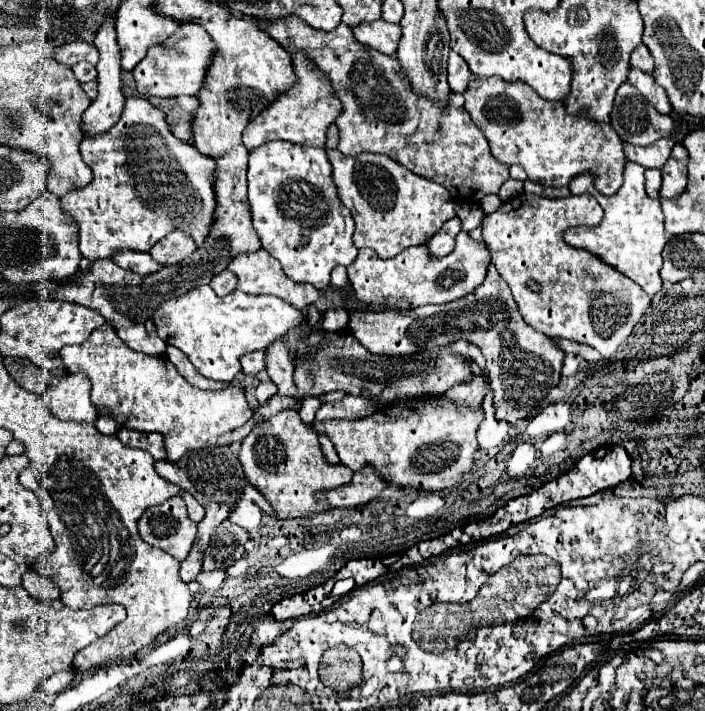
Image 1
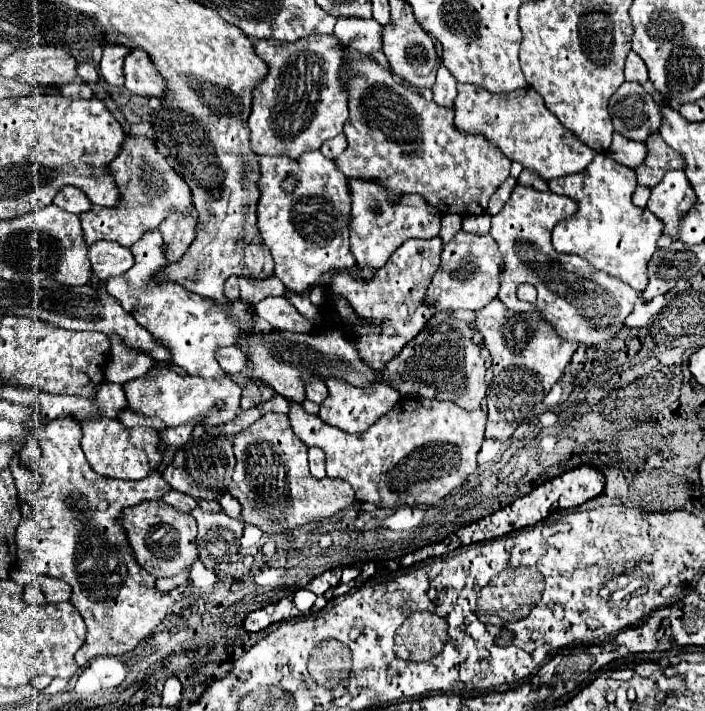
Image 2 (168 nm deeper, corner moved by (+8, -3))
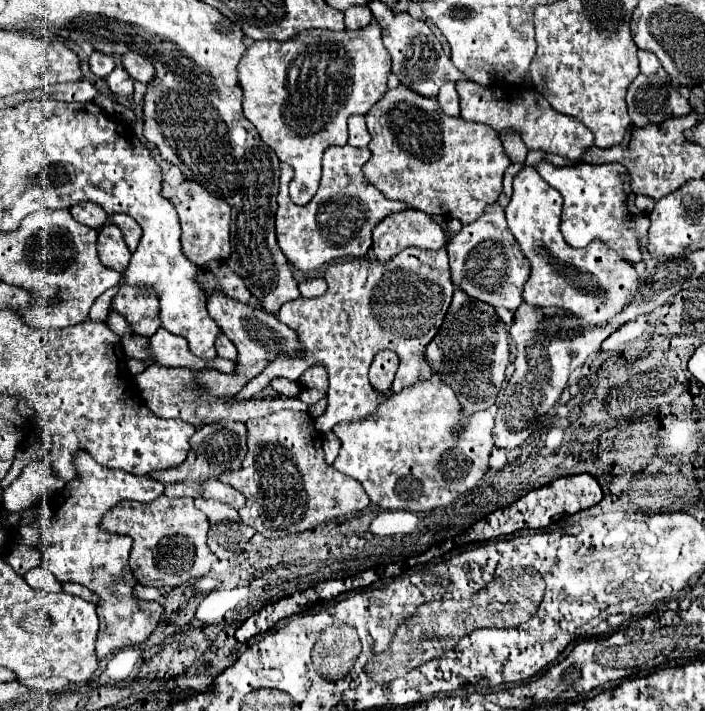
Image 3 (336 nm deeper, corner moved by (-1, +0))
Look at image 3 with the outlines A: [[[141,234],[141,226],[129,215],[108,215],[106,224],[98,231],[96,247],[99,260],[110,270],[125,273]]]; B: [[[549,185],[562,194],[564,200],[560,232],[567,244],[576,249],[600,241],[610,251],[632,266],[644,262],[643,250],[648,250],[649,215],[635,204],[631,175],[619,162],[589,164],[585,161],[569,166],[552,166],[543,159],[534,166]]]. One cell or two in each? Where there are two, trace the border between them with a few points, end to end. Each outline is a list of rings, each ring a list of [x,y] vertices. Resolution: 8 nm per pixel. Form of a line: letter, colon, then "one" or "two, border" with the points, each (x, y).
A: two, border (107, 222), (112, 223), (121, 232), (123, 241), (131, 252)
B: one

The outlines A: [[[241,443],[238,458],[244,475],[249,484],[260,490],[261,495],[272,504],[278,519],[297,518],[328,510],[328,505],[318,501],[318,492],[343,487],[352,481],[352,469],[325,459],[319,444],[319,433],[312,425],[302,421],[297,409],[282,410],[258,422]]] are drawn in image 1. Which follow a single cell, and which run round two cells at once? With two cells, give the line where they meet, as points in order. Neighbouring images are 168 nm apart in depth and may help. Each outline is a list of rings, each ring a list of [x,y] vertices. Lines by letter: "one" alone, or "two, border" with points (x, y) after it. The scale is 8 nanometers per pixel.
A: one

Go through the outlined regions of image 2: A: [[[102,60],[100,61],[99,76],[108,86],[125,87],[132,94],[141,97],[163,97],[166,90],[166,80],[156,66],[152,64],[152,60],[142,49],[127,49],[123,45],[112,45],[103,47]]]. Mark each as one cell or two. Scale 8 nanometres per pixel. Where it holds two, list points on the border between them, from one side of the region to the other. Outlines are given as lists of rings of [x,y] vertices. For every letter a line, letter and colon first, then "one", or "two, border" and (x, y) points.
A: two, border (130, 49), (125, 55), (122, 64), (124, 86)

